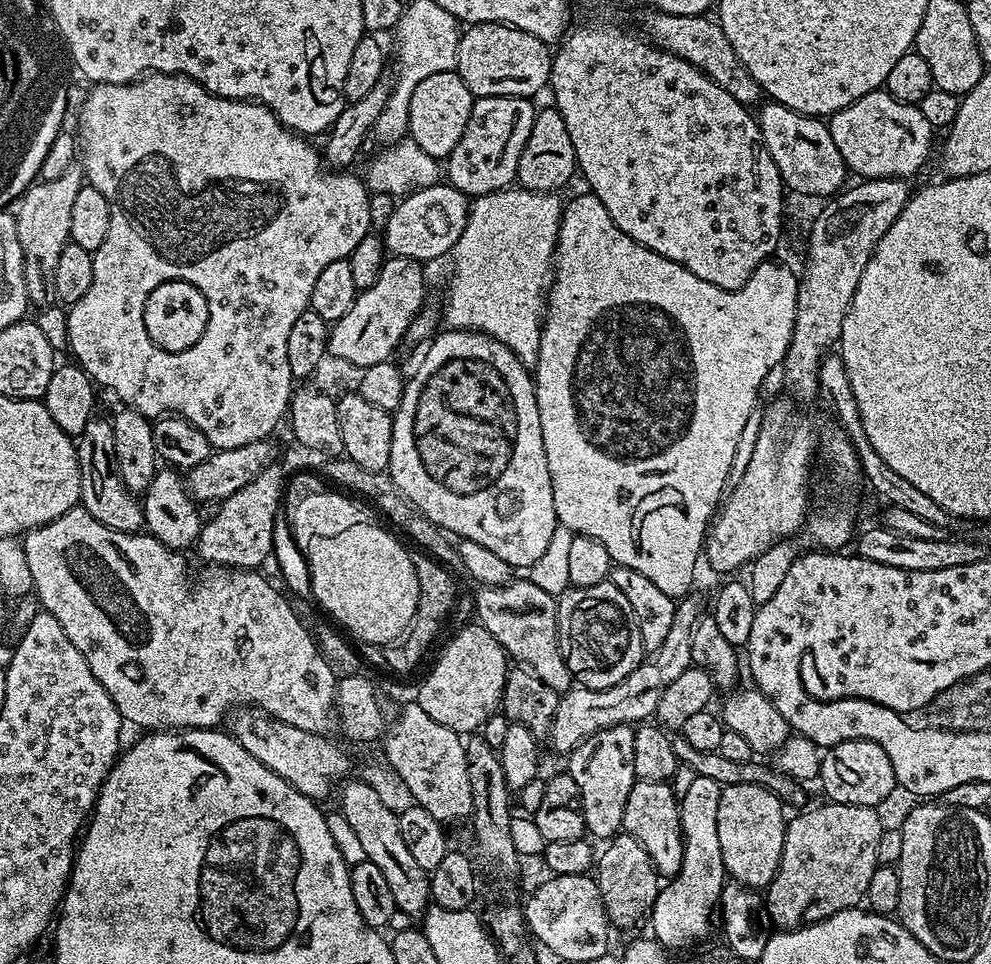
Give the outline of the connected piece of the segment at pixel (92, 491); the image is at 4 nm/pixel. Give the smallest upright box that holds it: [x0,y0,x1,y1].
[74,418,144,532]

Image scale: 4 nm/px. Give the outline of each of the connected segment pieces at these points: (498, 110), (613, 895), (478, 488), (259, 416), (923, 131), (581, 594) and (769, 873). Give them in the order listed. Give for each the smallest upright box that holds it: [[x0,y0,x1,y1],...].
[[446,96,538,198],[594,834,662,929],[388,330,558,570],[67,72,373,450],[827,90,934,180],[556,579,646,688],[718,784,786,890]]

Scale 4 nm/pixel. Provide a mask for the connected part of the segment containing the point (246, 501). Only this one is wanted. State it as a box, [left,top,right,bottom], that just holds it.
[194,462,286,570]

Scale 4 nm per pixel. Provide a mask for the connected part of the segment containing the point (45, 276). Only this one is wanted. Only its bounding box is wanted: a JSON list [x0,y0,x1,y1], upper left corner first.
[14,166,82,308]

